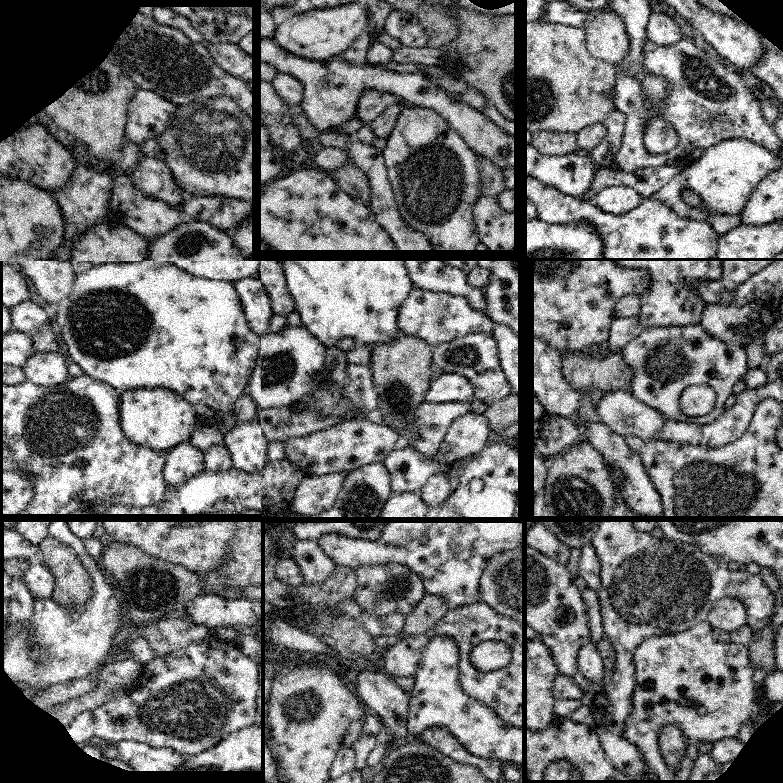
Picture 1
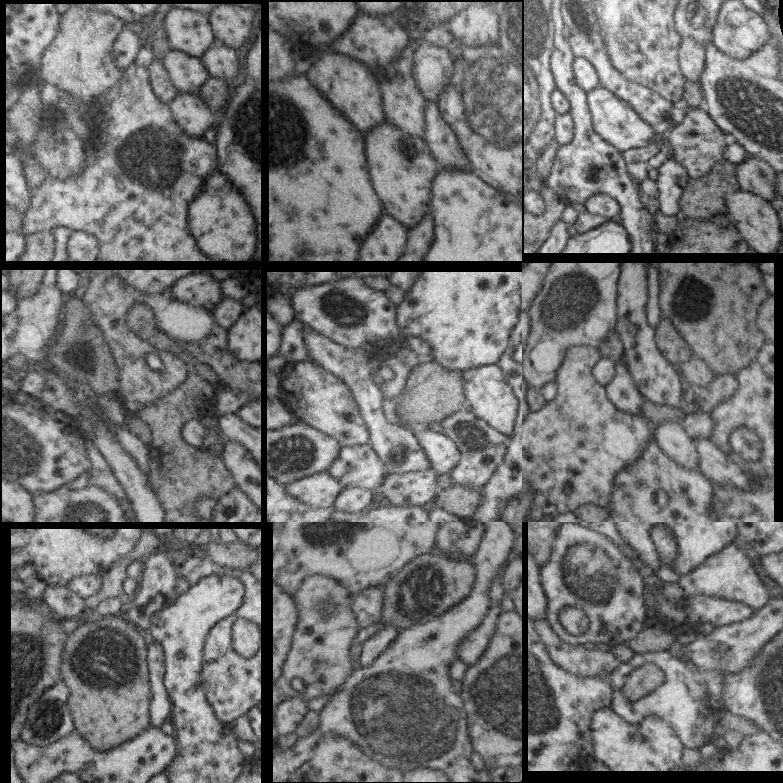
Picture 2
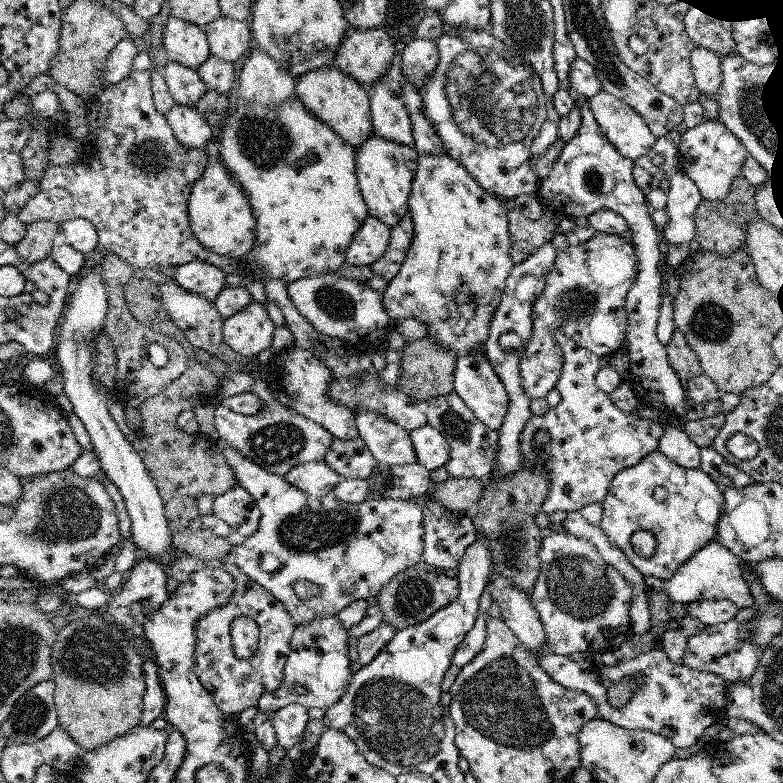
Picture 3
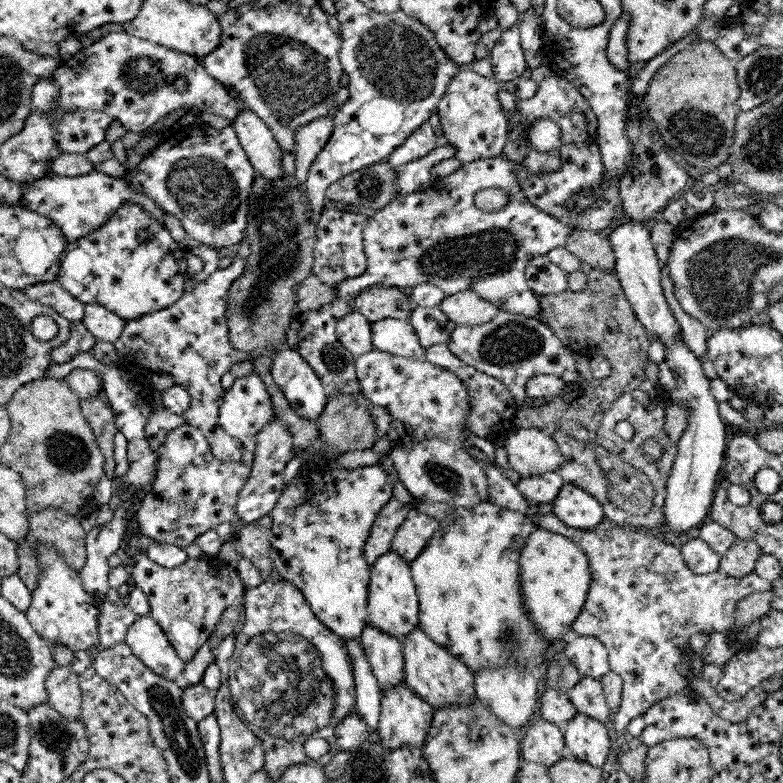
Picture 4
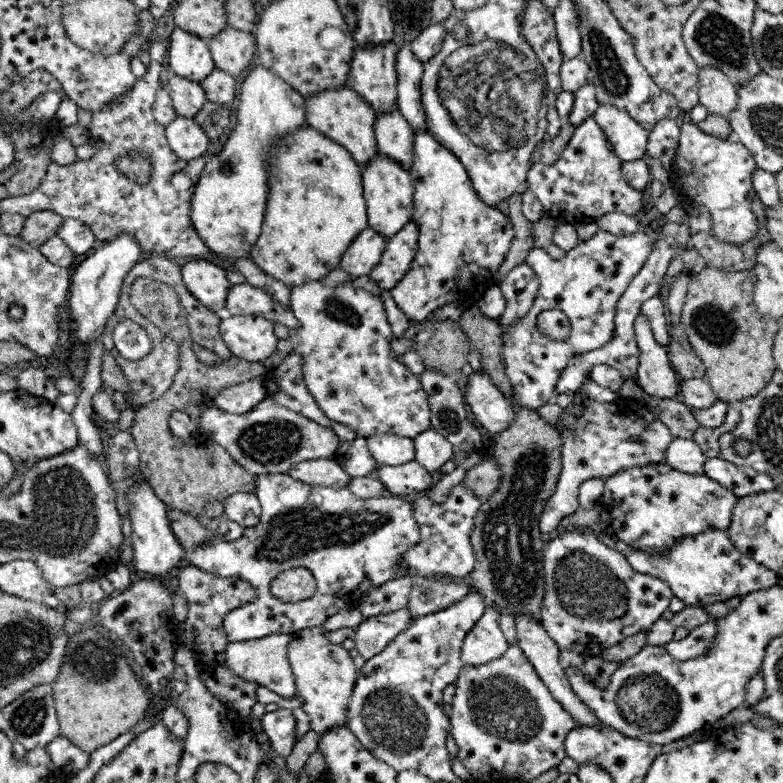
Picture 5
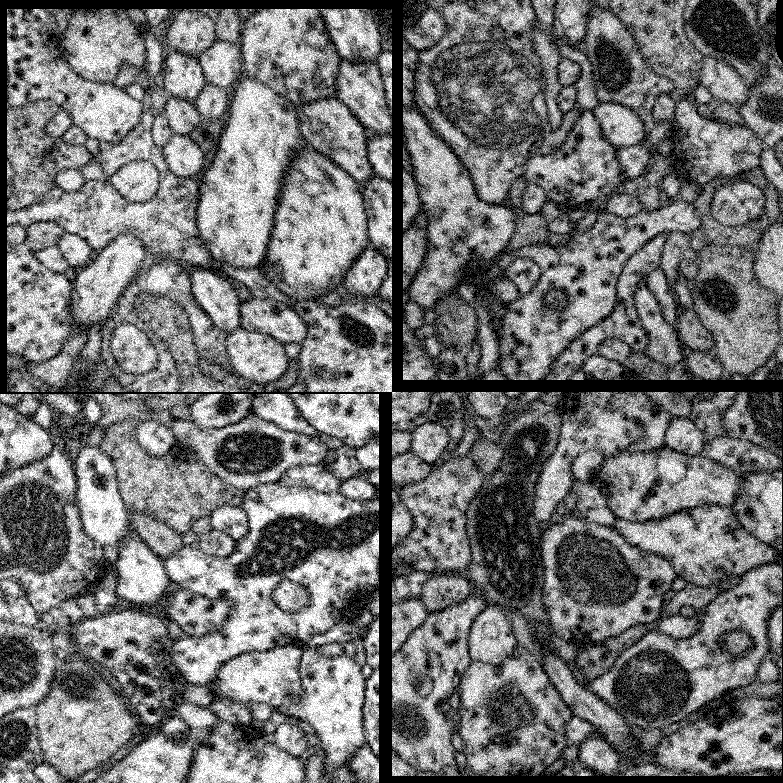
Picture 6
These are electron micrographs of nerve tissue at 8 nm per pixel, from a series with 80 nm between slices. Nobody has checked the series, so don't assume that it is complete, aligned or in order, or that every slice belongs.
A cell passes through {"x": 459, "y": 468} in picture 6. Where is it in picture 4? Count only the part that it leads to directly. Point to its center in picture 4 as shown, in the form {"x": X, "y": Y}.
{"x": 337, "y": 254}

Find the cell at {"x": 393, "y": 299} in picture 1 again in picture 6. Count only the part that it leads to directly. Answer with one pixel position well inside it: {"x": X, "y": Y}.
{"x": 466, "y": 233}

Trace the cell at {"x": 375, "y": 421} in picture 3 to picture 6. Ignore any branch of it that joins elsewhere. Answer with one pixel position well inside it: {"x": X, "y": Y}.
{"x": 372, "y": 456}

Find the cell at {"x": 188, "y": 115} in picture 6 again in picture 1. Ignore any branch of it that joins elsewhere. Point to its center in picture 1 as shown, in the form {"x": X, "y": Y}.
{"x": 16, "y": 348}

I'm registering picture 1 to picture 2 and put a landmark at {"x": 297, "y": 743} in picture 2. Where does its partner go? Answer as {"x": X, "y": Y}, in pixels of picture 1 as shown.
{"x": 617, "y": 679}

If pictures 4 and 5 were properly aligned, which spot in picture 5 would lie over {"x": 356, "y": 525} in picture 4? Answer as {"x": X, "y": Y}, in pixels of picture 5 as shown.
{"x": 423, "y": 257}

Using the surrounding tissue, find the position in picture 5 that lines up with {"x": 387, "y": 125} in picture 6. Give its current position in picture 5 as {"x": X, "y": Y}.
{"x": 398, "y": 115}

